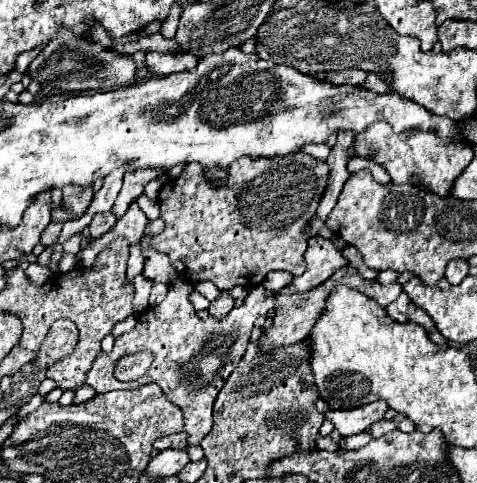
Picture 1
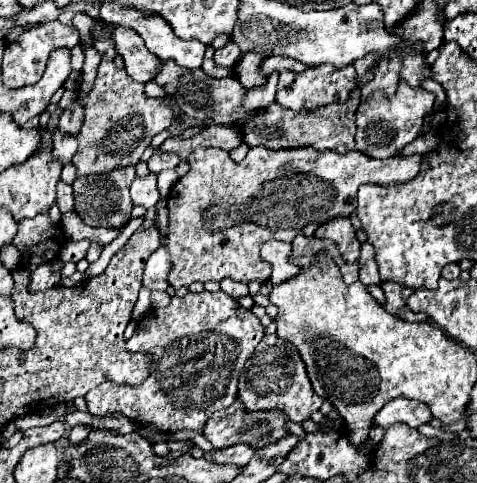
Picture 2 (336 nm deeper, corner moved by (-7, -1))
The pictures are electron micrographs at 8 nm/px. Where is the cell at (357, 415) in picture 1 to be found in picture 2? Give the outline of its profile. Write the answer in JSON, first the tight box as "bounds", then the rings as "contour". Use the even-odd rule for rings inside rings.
{"bounds":[374,399,432,427],"contour":[[[392,399],[386,403],[374,417],[374,425],[390,427],[392,423],[406,423],[410,427],[420,427],[422,423],[428,423],[432,419],[430,409],[420,401],[408,401],[408,399]]]}

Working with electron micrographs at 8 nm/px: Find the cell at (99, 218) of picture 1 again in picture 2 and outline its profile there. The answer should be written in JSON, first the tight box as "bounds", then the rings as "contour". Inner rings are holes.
{"bounds":[72,167,136,227],"contour":[[[124,167],[120,171],[112,171],[108,175],[88,175],[86,179],[76,179],[72,183],[74,187],[74,211],[80,215],[80,219],[86,225],[92,227],[120,227],[130,221],[130,183],[134,181],[136,171],[134,167]]]}

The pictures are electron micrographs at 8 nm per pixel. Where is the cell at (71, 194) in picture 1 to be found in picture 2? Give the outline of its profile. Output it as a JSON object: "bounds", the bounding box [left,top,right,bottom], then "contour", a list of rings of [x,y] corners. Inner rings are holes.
{"bounds":[72,23,174,177],"contour":[[[102,23],[100,27],[96,27],[94,47],[100,51],[102,61],[94,87],[84,99],[86,117],[80,133],[76,135],[78,151],[72,163],[78,177],[86,177],[92,173],[110,173],[126,165],[136,165],[150,145],[150,139],[156,133],[168,129],[168,125],[174,121],[172,109],[162,99],[146,97],[142,83],[128,79],[126,71],[114,67],[112,59],[116,57],[116,49],[112,47],[112,39],[108,39],[108,31],[102,31]]]}

